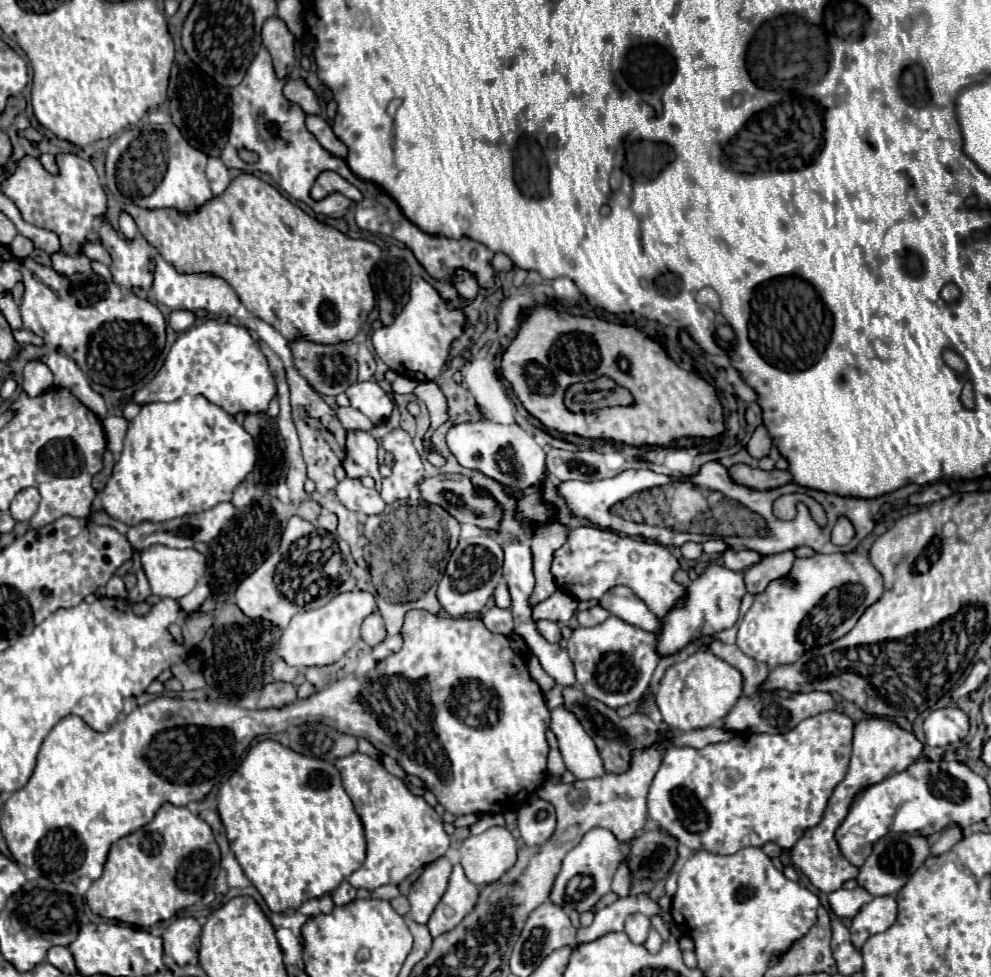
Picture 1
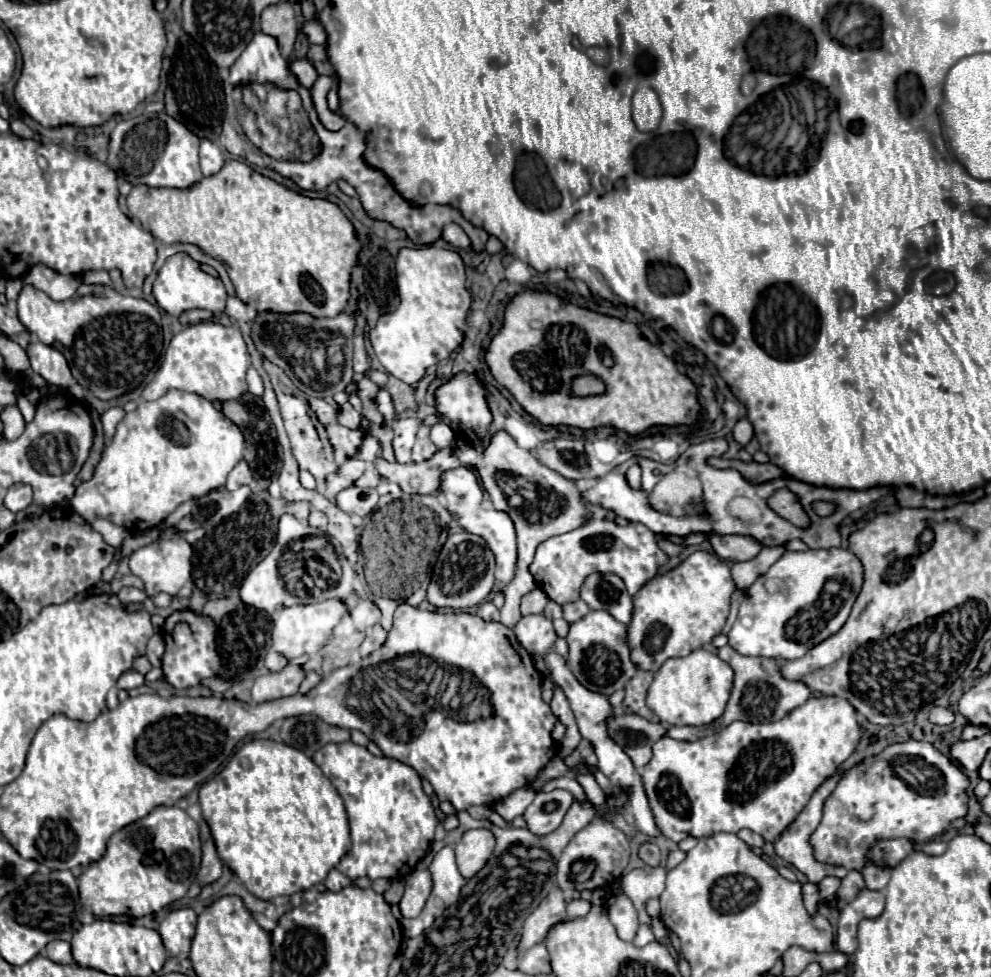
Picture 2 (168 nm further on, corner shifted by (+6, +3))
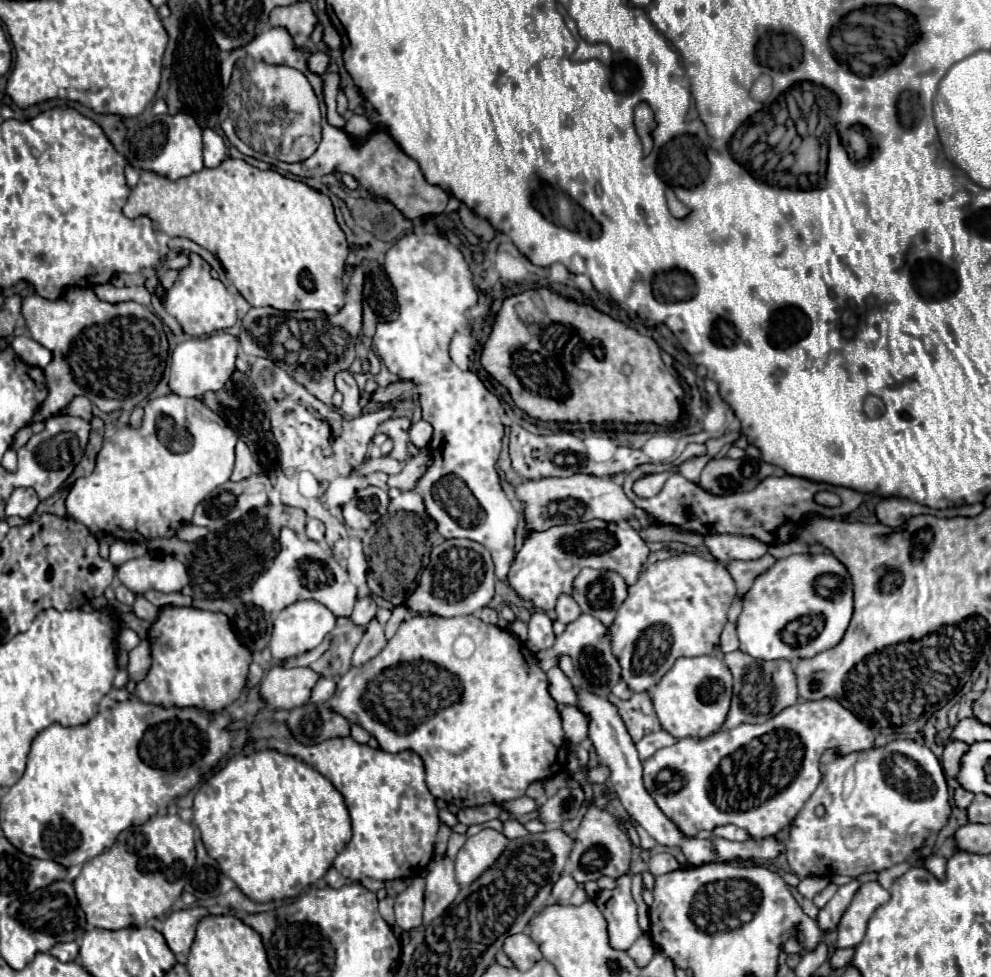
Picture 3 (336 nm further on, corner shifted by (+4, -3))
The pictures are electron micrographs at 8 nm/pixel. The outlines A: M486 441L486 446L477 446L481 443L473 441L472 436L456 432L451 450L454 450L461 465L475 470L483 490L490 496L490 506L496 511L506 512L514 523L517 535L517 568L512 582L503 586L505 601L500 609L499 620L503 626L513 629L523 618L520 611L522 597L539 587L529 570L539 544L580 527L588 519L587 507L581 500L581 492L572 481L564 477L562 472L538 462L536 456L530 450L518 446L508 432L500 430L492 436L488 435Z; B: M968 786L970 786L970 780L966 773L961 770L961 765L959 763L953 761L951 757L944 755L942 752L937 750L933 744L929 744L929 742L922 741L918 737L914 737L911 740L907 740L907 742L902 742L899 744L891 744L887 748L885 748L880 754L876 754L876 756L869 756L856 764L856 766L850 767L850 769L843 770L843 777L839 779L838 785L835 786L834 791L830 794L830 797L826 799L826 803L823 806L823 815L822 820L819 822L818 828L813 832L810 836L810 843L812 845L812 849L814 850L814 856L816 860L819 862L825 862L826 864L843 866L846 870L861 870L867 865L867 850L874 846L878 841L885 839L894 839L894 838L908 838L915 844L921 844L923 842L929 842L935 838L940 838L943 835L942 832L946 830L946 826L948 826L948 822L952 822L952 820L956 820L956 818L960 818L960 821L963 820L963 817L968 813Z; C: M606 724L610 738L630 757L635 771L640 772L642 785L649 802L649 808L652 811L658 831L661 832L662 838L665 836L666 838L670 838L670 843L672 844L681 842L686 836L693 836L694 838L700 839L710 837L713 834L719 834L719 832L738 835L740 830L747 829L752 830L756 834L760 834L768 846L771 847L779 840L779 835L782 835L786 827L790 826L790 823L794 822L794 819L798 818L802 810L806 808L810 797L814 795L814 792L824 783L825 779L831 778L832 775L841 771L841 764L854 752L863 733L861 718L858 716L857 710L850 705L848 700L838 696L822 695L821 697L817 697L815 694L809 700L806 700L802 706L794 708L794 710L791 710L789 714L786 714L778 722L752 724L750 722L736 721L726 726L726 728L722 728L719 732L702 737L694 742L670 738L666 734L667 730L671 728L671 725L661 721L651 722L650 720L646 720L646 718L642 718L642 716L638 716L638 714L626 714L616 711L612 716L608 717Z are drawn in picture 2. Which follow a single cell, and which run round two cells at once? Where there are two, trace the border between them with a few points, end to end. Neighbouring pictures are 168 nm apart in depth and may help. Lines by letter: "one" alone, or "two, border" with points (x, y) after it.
A: one
B: one
C: two, border (665, 736), (660, 737), (652, 745), (650, 758), (640, 771)

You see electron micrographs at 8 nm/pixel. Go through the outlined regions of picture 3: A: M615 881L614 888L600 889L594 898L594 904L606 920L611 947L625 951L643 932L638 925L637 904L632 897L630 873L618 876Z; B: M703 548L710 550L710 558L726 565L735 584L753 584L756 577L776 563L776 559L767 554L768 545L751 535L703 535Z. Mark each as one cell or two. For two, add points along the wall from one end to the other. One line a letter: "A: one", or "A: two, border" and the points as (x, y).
A: one
B: two, border (766, 554), (764, 553), (755, 559), (749, 560), (732, 559), (726, 565)

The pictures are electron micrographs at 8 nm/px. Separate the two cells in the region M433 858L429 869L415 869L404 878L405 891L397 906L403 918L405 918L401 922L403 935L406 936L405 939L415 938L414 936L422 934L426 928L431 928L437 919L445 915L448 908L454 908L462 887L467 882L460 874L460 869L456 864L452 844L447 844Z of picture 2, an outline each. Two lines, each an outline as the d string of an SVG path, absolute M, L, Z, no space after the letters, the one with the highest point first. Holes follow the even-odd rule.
M447 844L433 858L429 865L433 880L431 894L419 916L401 922L405 939L422 934L426 928L431 928L437 919L445 915L448 908L454 908L462 887L467 882L456 864L452 844Z
M429 869L413 870L404 878L405 891L397 904L403 918L412 919L422 913L422 909L431 894L433 880Z

